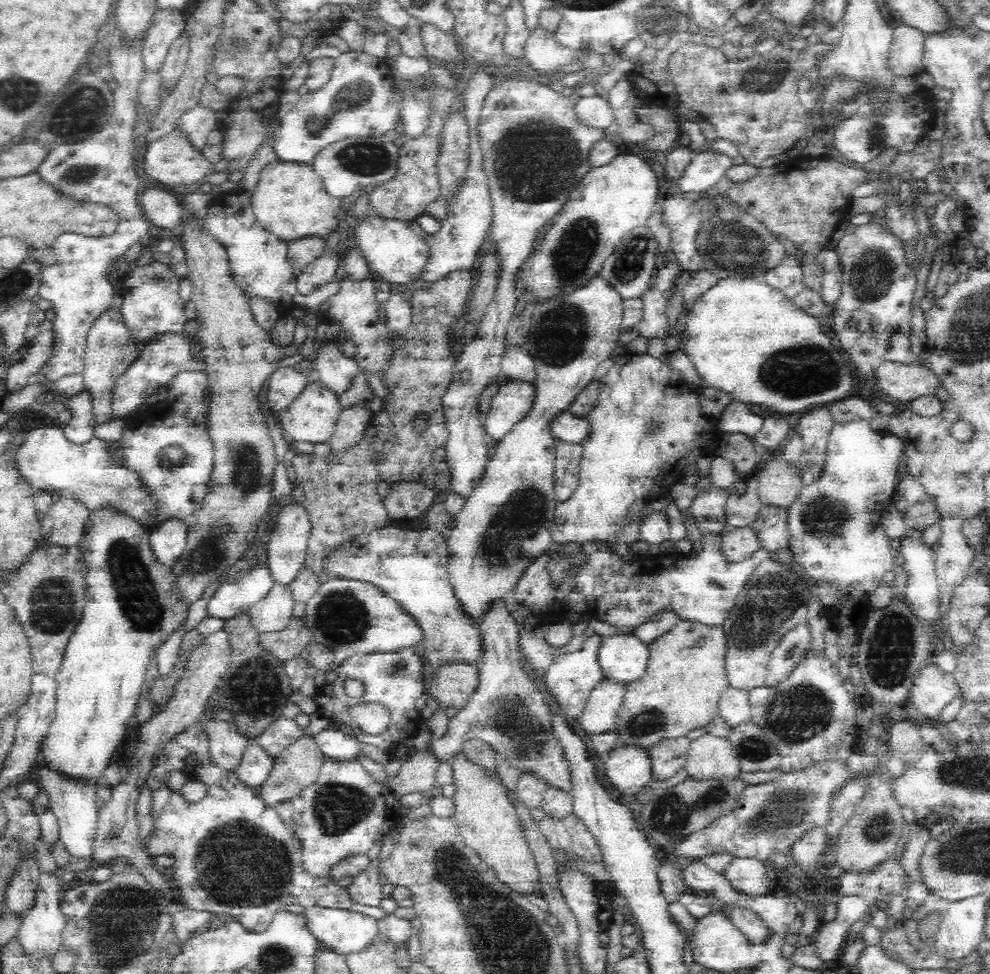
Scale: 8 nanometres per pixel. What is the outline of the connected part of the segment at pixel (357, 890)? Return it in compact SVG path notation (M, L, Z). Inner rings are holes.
M370 862L360 875L347 887L349 896L355 903L368 906L379 906L383 899L383 886L378 876L378 864Z

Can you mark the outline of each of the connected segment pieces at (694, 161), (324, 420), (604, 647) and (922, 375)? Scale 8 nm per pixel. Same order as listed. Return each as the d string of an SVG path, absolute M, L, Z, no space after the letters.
M707 148L692 155L690 164L686 166L684 172L677 178L675 190L680 192L704 192L712 188L720 178L726 177L727 169L732 166L732 157L719 151Z
M314 378L302 390L298 399L294 400L294 403L290 404L286 411L281 412L281 430L294 442L322 444L322 442L328 442L333 435L338 416L342 410L337 393Z
M634 634L601 637L597 663L603 678L627 685L640 680L649 661L648 647Z
M885 362L878 366L875 384L882 394L900 402L911 402L926 394L935 394L938 377L924 364Z

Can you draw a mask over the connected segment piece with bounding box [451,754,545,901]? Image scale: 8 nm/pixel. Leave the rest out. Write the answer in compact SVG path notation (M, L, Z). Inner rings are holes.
M462 754L454 756L453 783L456 794L453 822L459 829L464 842L480 860L494 872L496 879L506 885L510 891L518 893L532 901L545 898L538 867L526 840L524 831L518 821L516 809L506 795L499 777L490 777L480 767L470 763Z

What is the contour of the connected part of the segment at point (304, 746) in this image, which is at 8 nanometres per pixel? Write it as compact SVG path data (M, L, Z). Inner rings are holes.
M310 735L302 736L278 757L274 758L274 768L262 786L256 789L256 794L266 807L276 807L278 804L292 800L304 788L314 784L324 764L325 757L318 751L314 738Z

